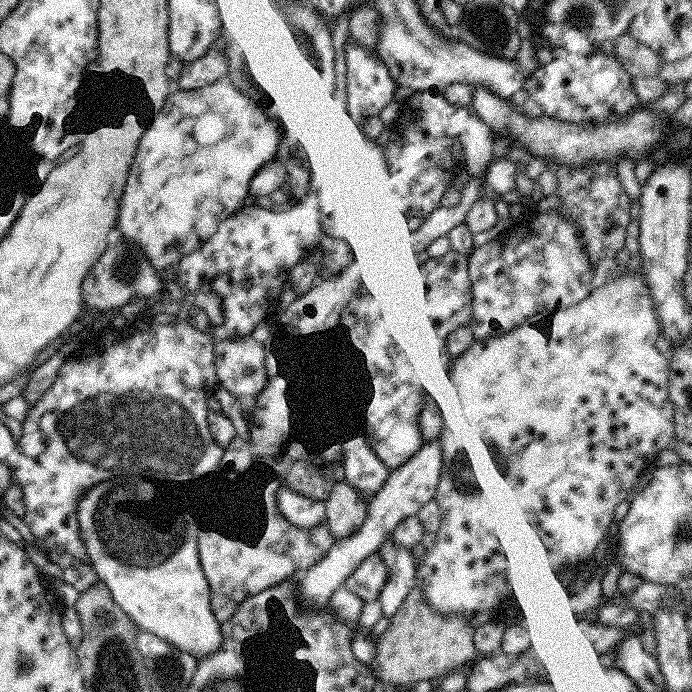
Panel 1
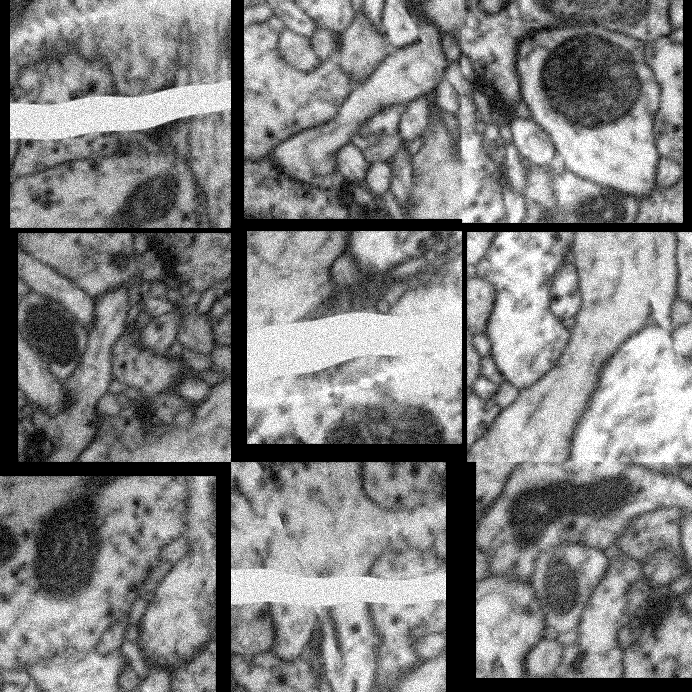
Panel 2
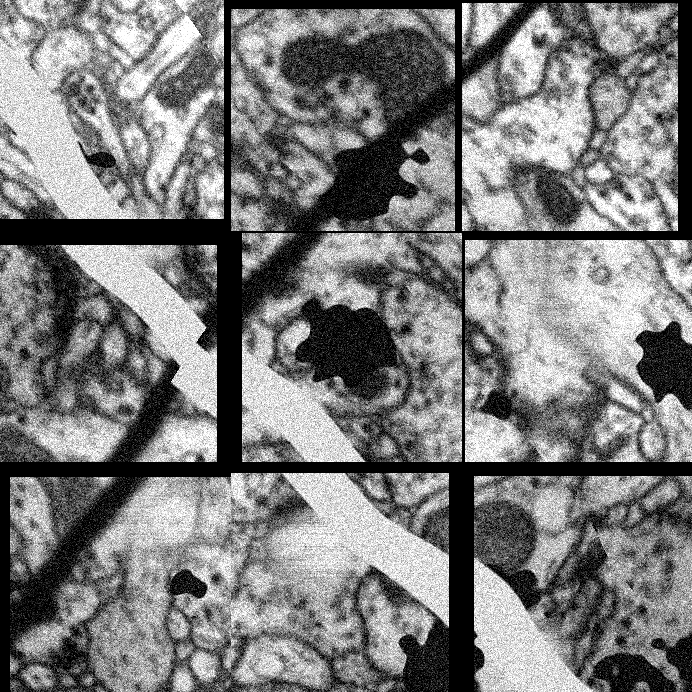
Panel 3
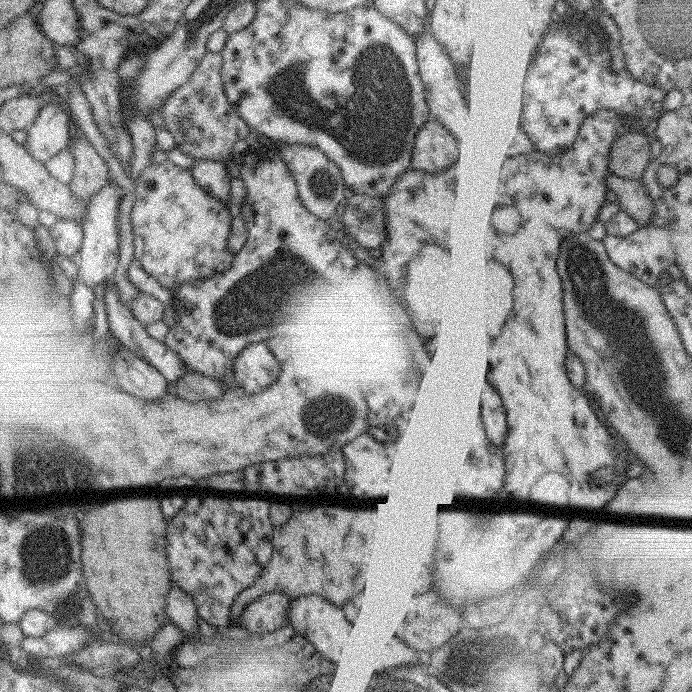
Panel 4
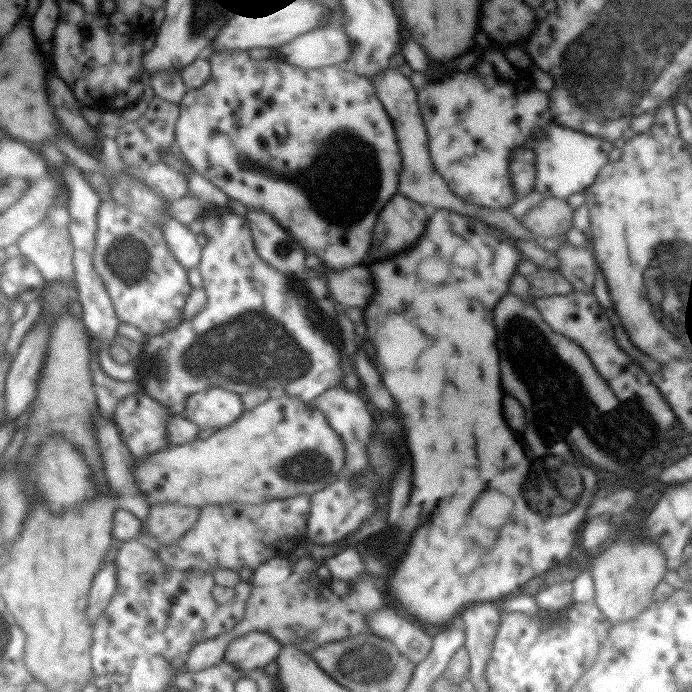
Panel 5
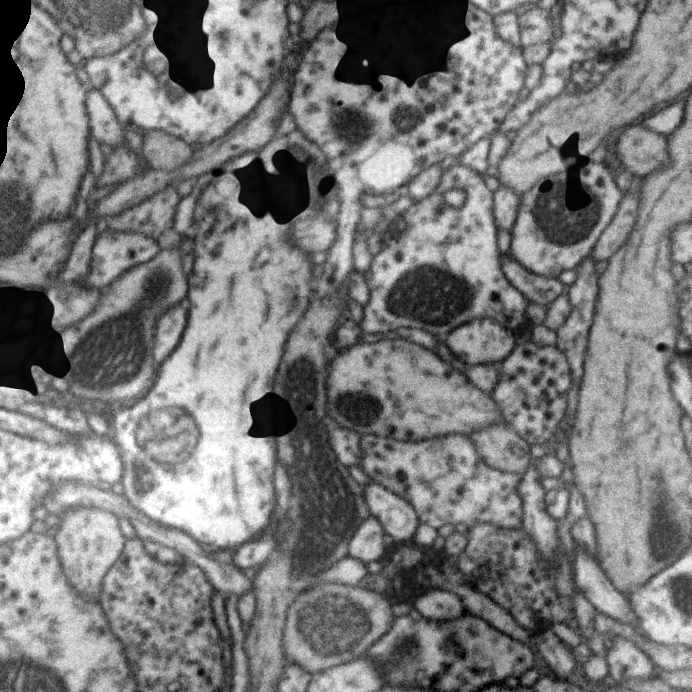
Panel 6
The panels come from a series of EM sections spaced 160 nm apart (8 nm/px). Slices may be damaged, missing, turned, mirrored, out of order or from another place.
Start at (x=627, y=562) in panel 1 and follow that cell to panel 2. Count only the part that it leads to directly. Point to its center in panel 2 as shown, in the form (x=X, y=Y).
(x=178, y=623)

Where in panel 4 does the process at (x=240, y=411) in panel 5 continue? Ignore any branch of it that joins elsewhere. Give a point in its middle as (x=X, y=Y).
(x=258, y=366)

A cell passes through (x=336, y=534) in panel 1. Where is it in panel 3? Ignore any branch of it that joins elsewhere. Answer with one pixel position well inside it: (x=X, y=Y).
(x=221, y=514)

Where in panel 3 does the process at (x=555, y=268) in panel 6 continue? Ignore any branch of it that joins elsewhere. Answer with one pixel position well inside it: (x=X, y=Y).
(x=267, y=240)

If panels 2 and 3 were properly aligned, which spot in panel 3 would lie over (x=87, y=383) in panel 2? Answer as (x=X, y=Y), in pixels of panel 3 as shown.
(x=157, y=132)

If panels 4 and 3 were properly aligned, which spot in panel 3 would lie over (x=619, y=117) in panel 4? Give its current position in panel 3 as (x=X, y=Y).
(x=582, y=69)

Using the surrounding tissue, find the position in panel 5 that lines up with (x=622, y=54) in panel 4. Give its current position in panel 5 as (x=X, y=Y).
(x=549, y=113)

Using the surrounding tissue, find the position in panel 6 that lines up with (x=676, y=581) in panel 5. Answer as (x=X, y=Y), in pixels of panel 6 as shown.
(x=33, y=524)

